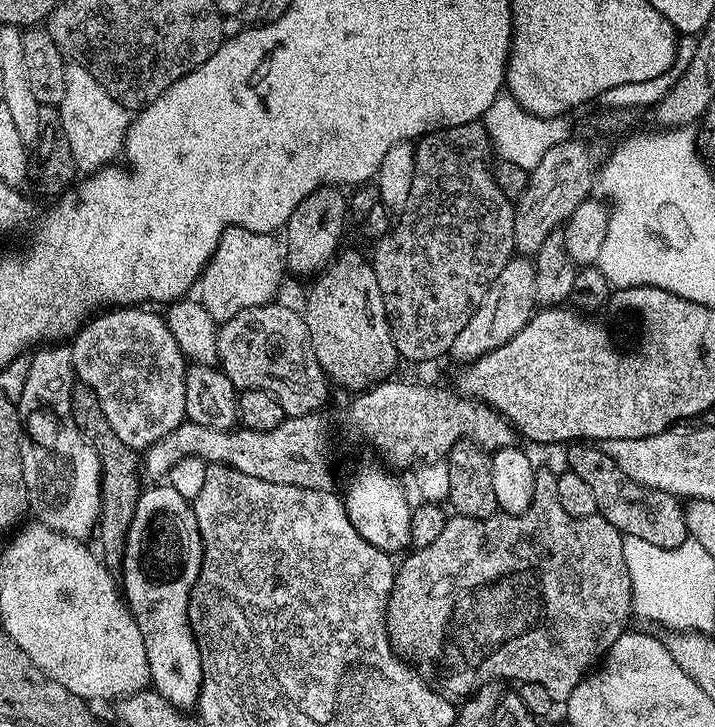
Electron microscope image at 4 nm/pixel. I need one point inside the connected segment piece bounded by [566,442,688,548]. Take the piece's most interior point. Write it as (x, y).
(655, 516)

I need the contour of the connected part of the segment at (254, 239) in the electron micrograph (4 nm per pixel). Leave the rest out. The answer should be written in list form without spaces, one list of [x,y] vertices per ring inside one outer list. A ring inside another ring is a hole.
[[[227,228],[198,281],[198,299],[213,320],[223,322],[247,308],[271,304],[277,299],[280,278],[286,274],[286,256],[275,235]]]

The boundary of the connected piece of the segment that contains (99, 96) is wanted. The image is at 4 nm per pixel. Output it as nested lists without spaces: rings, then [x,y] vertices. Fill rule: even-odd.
[[[68,64],[66,94],[62,94],[58,111],[66,142],[70,142],[70,154],[74,154],[74,162],[81,173],[91,174],[107,169],[111,160],[121,159],[130,123],[129,109],[114,102],[114,98],[106,94],[98,78],[90,74],[90,70],[77,64]]]

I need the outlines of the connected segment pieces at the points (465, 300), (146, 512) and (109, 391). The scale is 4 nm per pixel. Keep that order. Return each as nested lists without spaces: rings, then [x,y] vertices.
[[[480,168],[480,176],[414,176],[412,189],[399,216],[400,221],[397,222],[396,229],[392,233],[389,231],[387,234],[381,235],[375,241],[376,249],[370,252],[372,269],[378,278],[378,286],[382,290],[388,325],[396,343],[396,351],[403,359],[405,356],[408,360],[436,360],[439,356],[447,357],[452,351],[454,338],[458,338],[458,334],[462,334],[466,322],[470,322],[474,310],[478,310],[482,298],[486,298],[494,278],[498,278],[498,274],[502,274],[502,266],[506,266],[506,262],[513,259],[516,252],[516,243],[514,242],[516,210],[513,201],[508,200],[506,194],[502,194],[495,175],[484,176],[484,168]]]
[[[166,482],[148,487],[140,493],[124,543],[122,596],[145,642],[151,687],[175,708],[192,710],[200,698],[202,662],[188,621],[188,591],[198,578],[204,551],[189,500]]]
[[[142,306],[114,308],[87,321],[70,344],[73,375],[79,383],[90,386],[98,398],[111,430],[126,446],[137,452],[147,451],[185,421],[185,374],[188,362],[170,333],[167,319]]]

